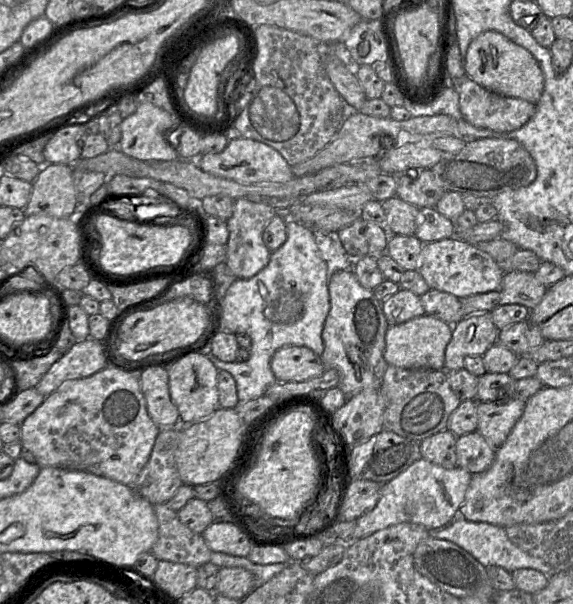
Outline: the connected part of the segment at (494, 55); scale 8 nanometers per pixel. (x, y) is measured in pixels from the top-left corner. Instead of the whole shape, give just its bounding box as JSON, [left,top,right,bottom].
[464,30,544,104]

